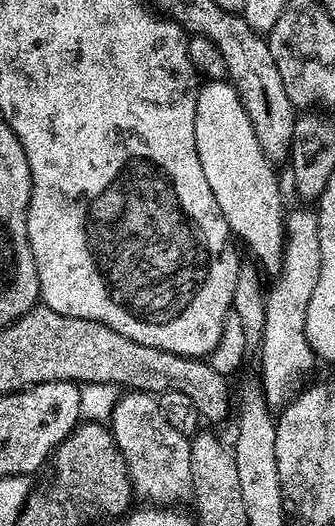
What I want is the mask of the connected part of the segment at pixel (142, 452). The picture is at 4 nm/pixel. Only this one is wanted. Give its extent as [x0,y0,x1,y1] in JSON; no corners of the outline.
[109,390,192,506]

